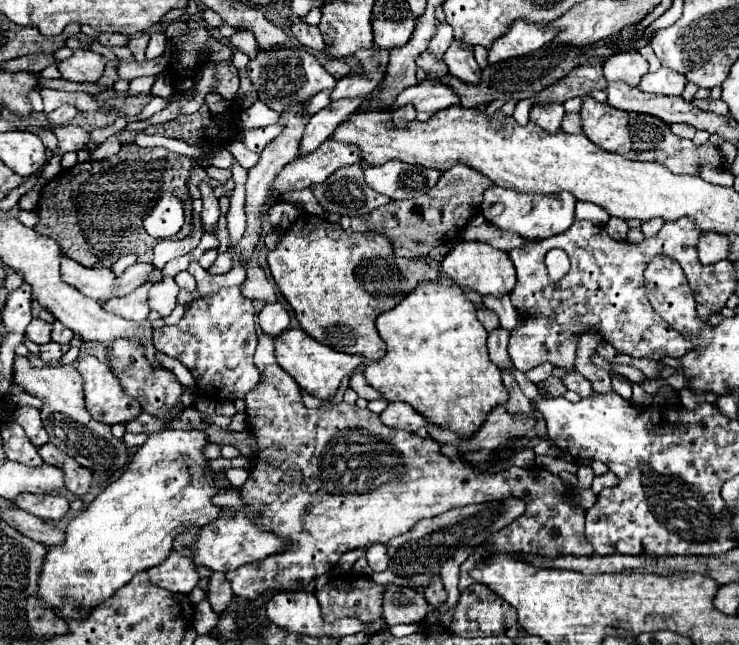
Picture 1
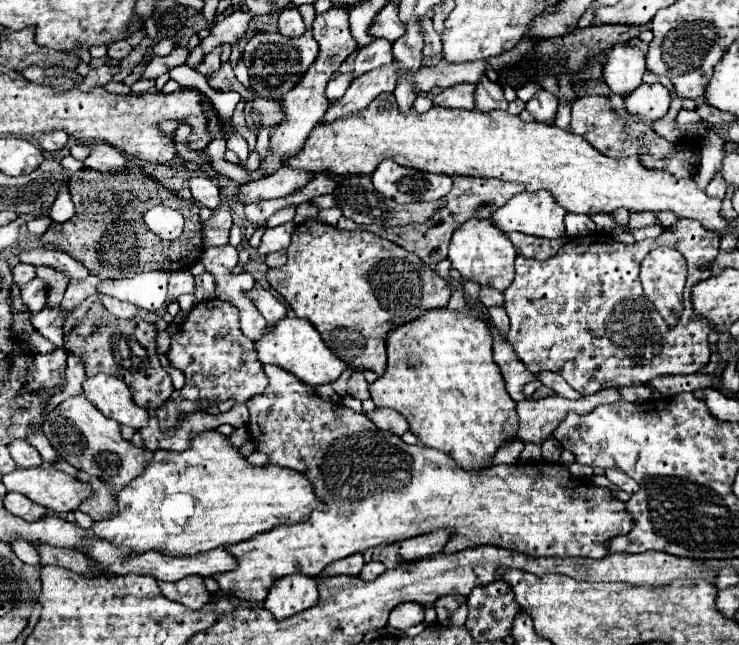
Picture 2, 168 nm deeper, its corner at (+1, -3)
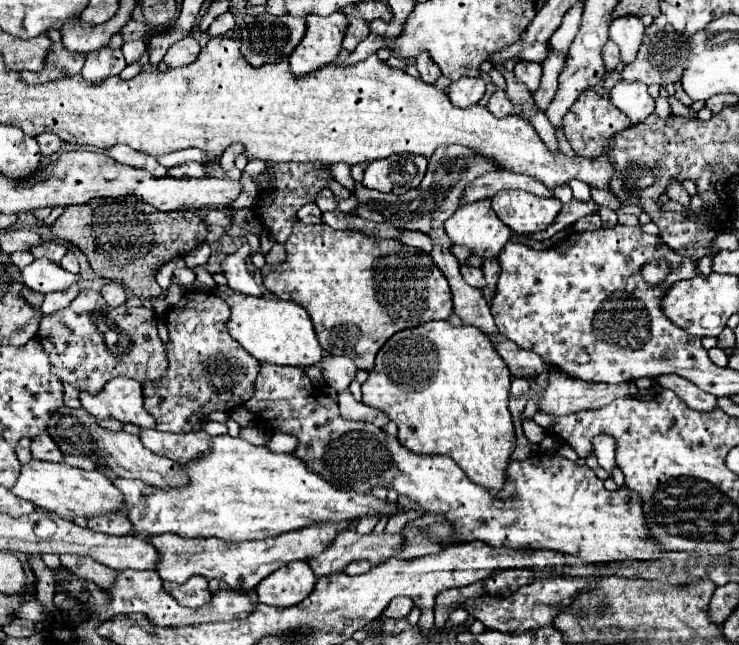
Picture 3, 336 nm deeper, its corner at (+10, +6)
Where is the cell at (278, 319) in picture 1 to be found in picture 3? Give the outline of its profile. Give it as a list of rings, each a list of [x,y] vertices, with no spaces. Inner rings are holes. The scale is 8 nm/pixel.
[[[244,245],[226,257],[226,261],[222,263],[222,273],[228,279],[228,287],[252,297],[262,297],[260,287],[256,285],[256,281],[252,279],[250,271],[246,269],[246,259],[250,257],[250,249],[246,249]]]

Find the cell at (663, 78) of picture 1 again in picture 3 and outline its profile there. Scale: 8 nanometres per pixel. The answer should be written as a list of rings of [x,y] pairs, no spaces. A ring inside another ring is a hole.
[[[618,81],[610,91],[612,103],[632,119],[632,125],[644,121],[650,113],[654,113],[654,99],[648,93],[648,85],[640,81]]]

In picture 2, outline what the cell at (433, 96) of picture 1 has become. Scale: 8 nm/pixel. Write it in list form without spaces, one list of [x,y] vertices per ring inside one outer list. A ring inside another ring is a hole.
[[[457,84],[447,90],[443,90],[439,96],[433,98],[435,106],[443,108],[461,108],[461,110],[473,110],[475,108],[475,84]]]

